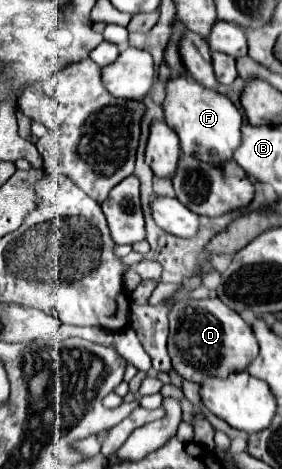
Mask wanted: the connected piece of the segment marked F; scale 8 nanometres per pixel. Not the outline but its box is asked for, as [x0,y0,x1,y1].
[162,72,242,166]

